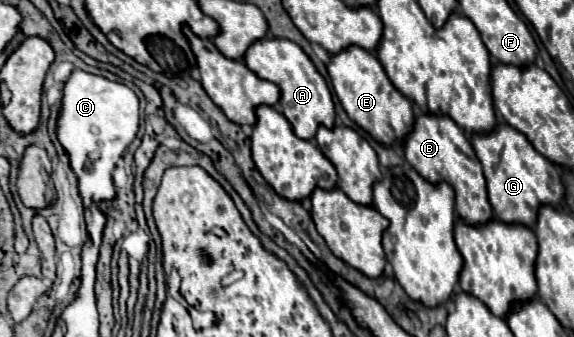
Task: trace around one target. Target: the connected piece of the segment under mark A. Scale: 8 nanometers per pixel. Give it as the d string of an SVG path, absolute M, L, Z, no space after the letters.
M264 38L254 42L244 58L244 64L262 80L274 82L280 88L280 110L288 118L288 122L294 126L294 132L302 140L312 140L320 126L334 128L336 112L332 102L332 92L322 78L322 74L316 70L312 60L304 54L304 50L284 38Z

